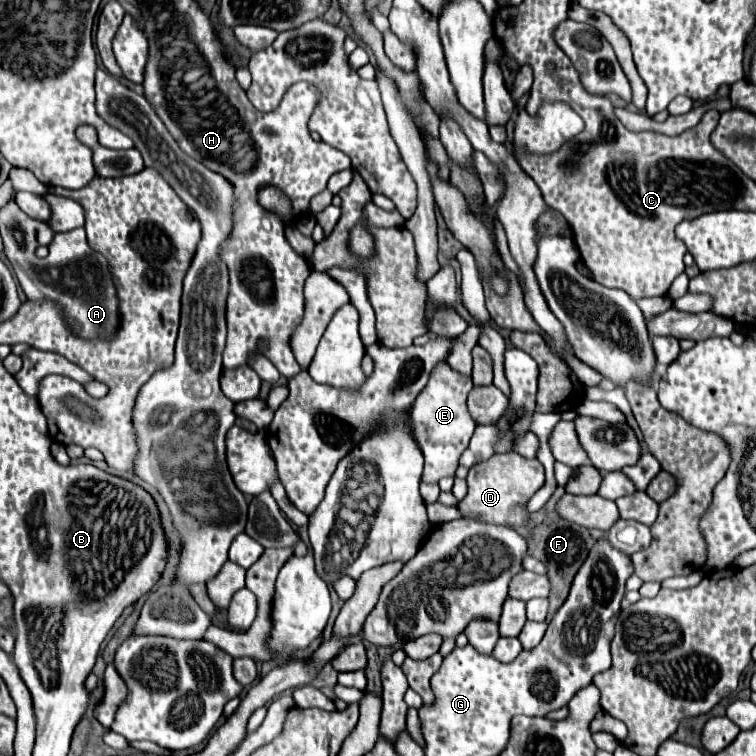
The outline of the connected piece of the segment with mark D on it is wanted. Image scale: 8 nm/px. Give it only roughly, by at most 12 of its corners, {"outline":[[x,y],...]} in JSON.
{"outline":[[503,454],[467,474],[465,518],[525,526],[539,460]]}

